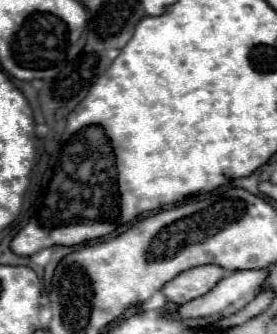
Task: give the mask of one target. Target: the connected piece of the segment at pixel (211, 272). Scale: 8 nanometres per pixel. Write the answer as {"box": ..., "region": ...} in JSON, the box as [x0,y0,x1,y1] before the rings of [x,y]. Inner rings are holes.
{"box":[161,265,227,303],"region":[[[199,265],[199,267],[187,269],[185,273],[179,273],[173,281],[165,283],[161,291],[169,301],[185,303],[211,291],[225,275],[227,271],[219,265]]]}

